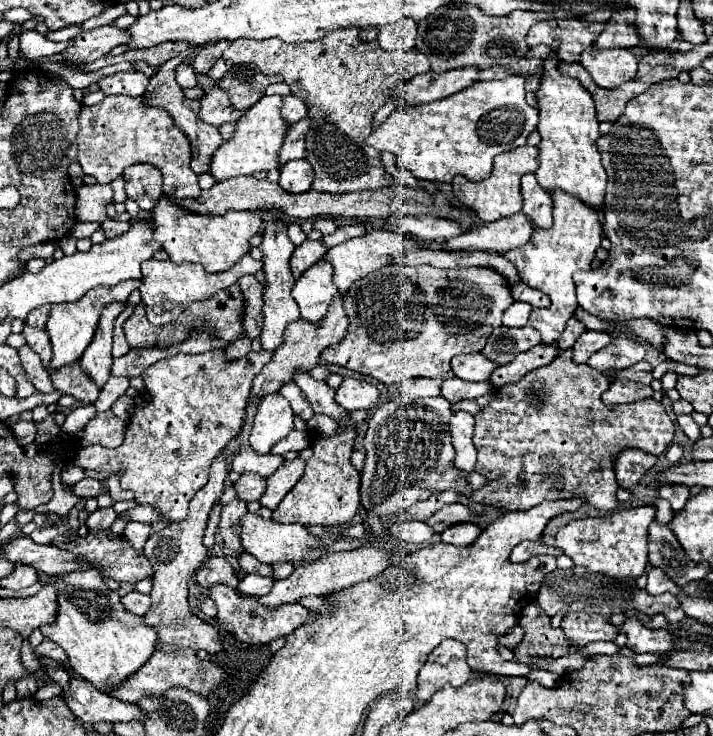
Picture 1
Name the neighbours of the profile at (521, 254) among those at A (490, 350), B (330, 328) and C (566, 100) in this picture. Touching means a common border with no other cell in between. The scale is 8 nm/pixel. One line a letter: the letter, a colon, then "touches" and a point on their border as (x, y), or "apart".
A: touches (536, 331)
B: apart
C: touches (578, 199)

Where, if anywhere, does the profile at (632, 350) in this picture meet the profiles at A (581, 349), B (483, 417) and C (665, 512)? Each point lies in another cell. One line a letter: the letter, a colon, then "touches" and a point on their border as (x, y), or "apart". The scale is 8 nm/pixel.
A: touches (600, 348)
B: touches (593, 368)
C: apart

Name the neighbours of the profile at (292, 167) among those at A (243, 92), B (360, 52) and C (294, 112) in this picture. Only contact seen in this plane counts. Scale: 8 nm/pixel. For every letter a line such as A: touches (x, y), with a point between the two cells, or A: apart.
A: apart
B: touches (312, 171)
C: apart

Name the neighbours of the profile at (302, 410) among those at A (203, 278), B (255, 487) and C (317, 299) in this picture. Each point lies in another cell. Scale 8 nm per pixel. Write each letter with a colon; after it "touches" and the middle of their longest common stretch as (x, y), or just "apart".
A: apart
B: apart
C: apart

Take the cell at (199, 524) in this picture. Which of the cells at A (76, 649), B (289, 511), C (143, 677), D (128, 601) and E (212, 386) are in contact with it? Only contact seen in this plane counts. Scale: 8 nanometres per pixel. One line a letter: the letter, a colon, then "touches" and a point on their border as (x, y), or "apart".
A: touches (154, 629)
B: apart
C: touches (176, 650)
D: touches (149, 605)
E: touches (201, 487)

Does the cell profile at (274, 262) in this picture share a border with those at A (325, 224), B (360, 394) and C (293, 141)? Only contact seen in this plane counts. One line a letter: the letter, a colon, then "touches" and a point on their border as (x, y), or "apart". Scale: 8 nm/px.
A: apart
B: apart
C: apart

